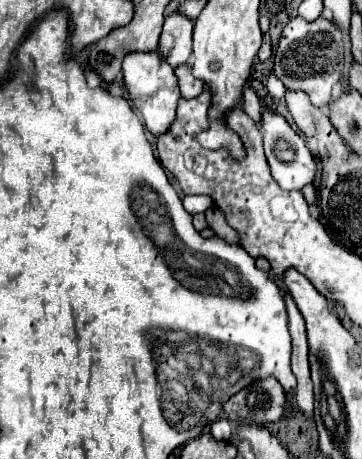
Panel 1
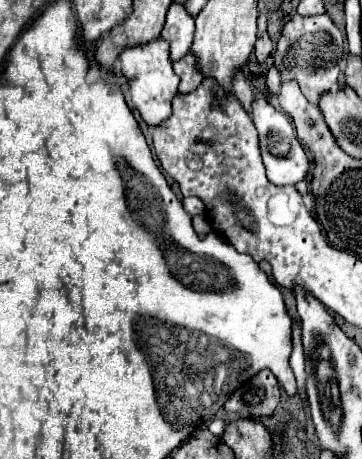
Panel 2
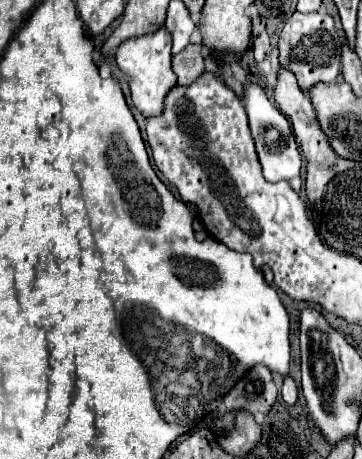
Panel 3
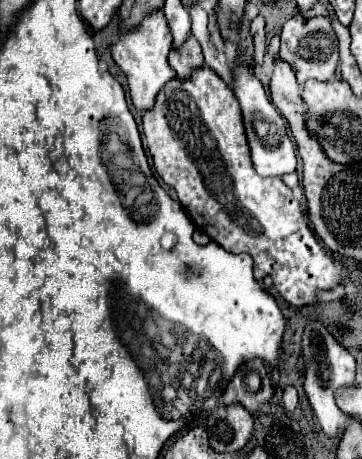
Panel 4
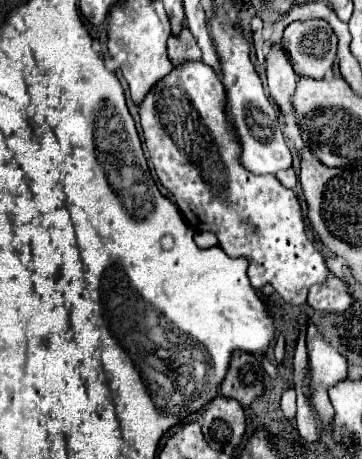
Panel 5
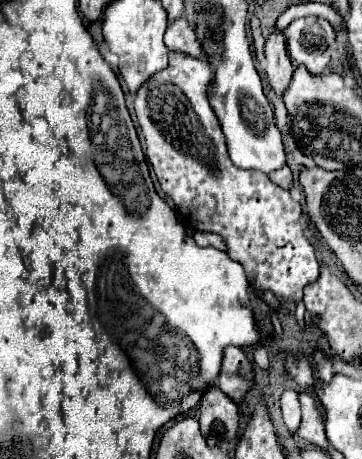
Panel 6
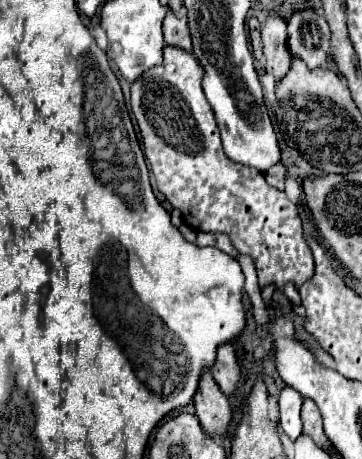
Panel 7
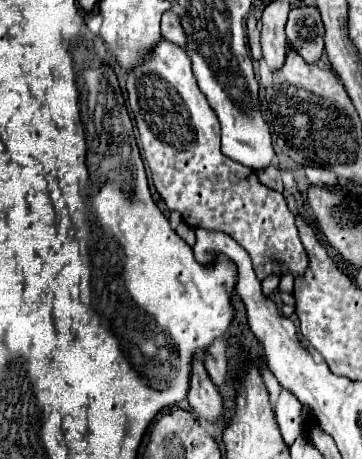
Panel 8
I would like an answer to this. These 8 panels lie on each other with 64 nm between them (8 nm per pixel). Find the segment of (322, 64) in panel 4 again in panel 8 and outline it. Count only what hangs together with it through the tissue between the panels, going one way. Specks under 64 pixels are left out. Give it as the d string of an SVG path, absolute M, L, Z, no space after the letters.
M296 6L288 14L286 36L292 48L308 62L314 64L324 52L324 26L320 12L314 6Z

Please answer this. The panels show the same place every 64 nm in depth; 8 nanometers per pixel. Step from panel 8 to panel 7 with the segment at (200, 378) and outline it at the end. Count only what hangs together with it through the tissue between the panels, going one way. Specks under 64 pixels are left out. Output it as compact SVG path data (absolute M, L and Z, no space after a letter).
M202 372L198 390L194 394L196 416L204 428L204 432L212 438L226 438L230 424L230 404L228 398L220 392L218 384L212 380L210 372Z

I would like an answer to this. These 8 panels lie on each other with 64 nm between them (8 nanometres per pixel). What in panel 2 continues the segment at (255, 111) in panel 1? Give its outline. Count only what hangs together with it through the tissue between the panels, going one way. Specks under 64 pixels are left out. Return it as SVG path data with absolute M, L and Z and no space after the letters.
M232 78L232 92L234 92L234 96L240 100L240 104L250 112L254 92L252 92L252 88L248 86L248 82L242 80L242 78Z

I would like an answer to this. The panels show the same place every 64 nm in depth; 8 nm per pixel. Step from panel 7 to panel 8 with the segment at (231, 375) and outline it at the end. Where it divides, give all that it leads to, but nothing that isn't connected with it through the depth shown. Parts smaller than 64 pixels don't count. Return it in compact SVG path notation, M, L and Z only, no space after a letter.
M214 340L204 350L204 368L206 368L210 380L216 386L220 386L220 384L226 382L228 362L226 362L226 346L224 346L224 340Z

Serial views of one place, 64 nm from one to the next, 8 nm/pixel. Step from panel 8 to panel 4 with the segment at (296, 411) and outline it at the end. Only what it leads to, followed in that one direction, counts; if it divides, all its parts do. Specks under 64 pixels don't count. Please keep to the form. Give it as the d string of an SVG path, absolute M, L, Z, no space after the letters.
M288 386L288 388L284 390L284 396L282 396L282 402L284 402L284 408L286 408L288 412L296 410L296 406L298 406L298 392L296 392L296 388Z

